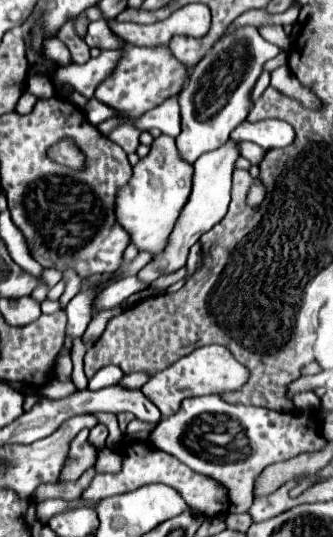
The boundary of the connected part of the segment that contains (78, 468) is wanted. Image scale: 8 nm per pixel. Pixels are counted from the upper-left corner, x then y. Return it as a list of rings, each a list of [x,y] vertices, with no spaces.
[[[80,430],[78,436],[72,440],[70,454],[68,454],[68,460],[64,462],[64,472],[60,474],[58,482],[78,480],[88,468],[96,464],[98,450],[92,448],[92,444],[88,444],[88,432],[90,430]]]

